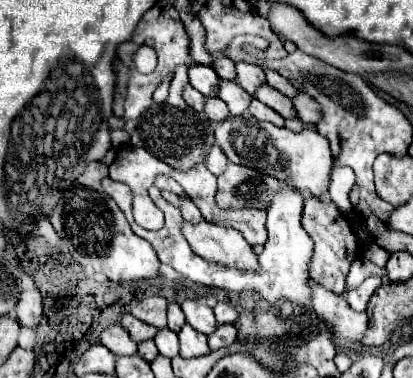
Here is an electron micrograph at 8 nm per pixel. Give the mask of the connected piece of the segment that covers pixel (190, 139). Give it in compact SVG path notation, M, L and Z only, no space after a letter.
M178 67L172 83L170 83L170 97L162 105L152 105L146 113L140 115L136 129L130 133L130 143L134 147L144 147L160 161L168 163L176 171L188 171L194 165L202 163L208 151L214 145L214 129L208 115L194 111L182 99L182 89L188 85L186 67Z

